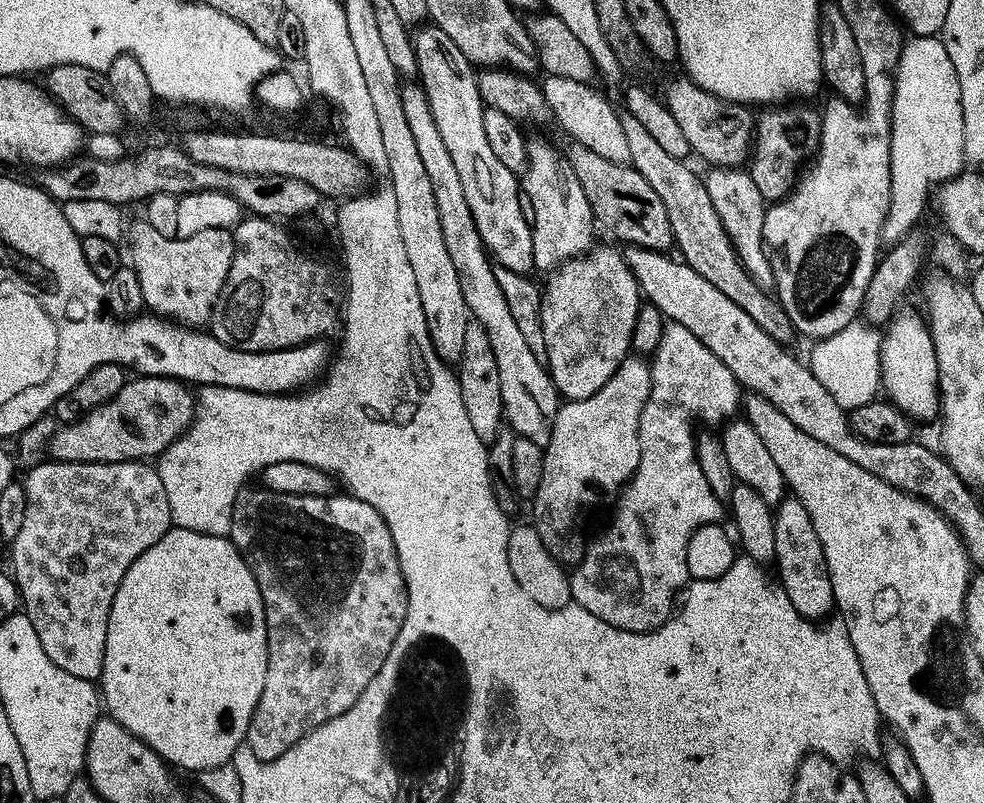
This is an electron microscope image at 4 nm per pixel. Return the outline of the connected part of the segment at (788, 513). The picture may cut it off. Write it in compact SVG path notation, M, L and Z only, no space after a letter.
M792 494L785 495L774 508L774 554L774 567L780 575L778 583L786 598L790 598L790 606L807 620L823 621L834 608L830 570L826 566L822 542L818 542L818 533L814 531L814 522L810 522L810 514L806 514L806 506Z

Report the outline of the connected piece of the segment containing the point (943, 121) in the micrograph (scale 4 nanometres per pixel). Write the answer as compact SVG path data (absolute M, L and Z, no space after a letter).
M912 36L900 52L892 81L890 206L883 239L894 245L917 227L934 189L965 171L962 94L943 39Z

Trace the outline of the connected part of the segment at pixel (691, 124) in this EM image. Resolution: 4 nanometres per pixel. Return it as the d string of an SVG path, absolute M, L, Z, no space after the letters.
M687 78L670 81L662 99L670 114L674 114L674 122L678 122L686 142L690 142L692 152L700 155L708 166L739 168L749 159L754 143L754 116L745 105L718 98Z

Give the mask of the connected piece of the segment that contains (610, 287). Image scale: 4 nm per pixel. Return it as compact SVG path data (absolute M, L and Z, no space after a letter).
M599 246L561 264L547 280L542 296L542 330L546 341L547 367L561 397L567 401L588 398L609 381L631 351L633 330L642 305L640 287L620 250Z

